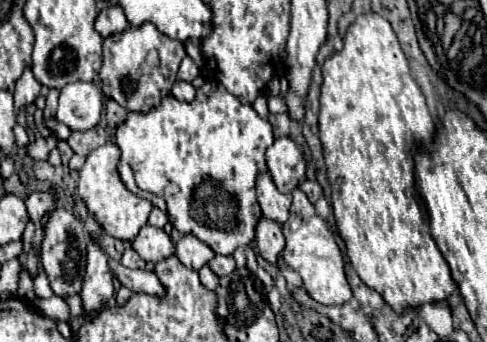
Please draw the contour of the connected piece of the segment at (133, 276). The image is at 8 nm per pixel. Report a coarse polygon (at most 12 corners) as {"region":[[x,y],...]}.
{"region":[[117,265],[113,273],[133,293],[165,297],[153,271]]}

